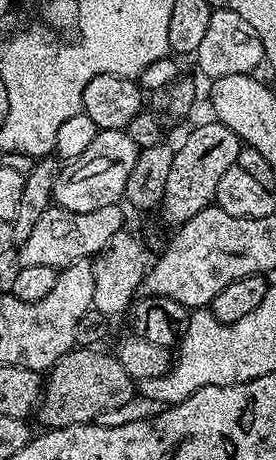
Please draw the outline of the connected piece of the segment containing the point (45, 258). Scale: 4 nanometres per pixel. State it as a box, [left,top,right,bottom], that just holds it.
[18,204,124,271]

